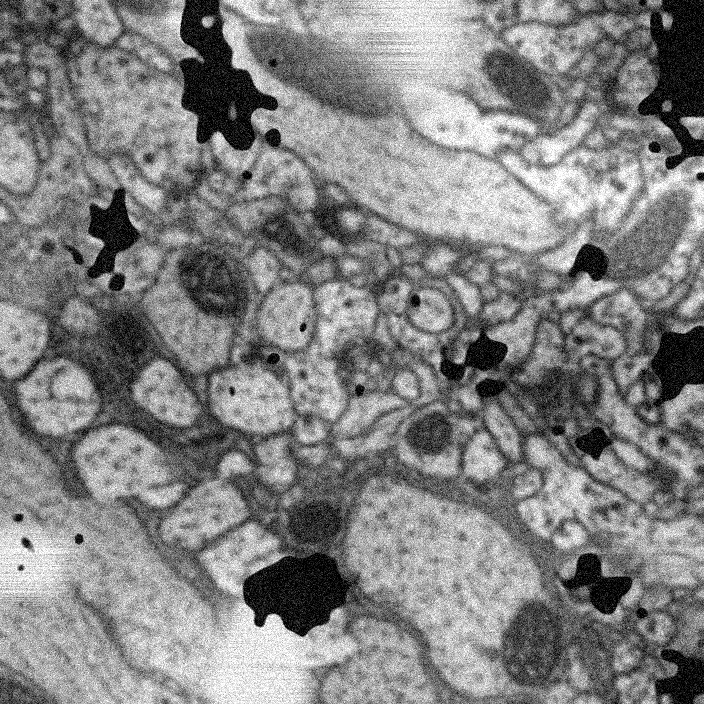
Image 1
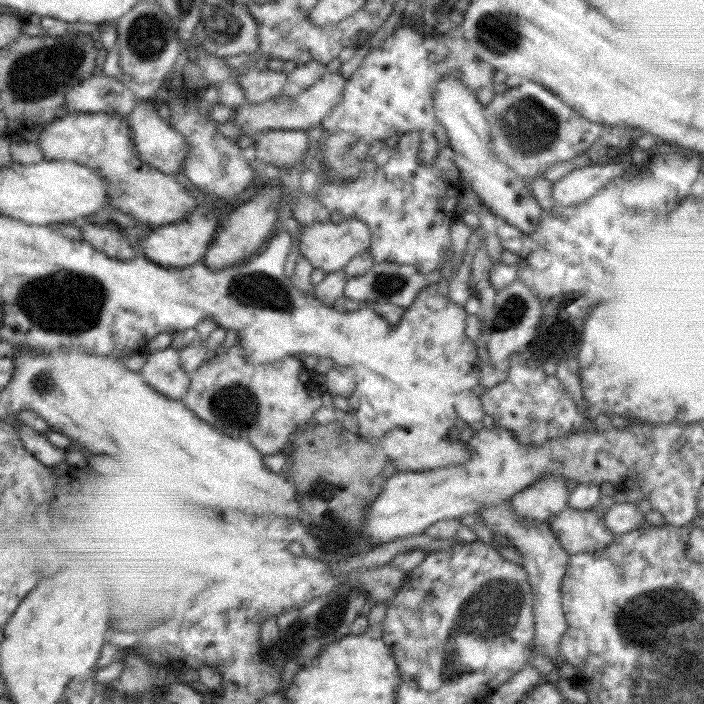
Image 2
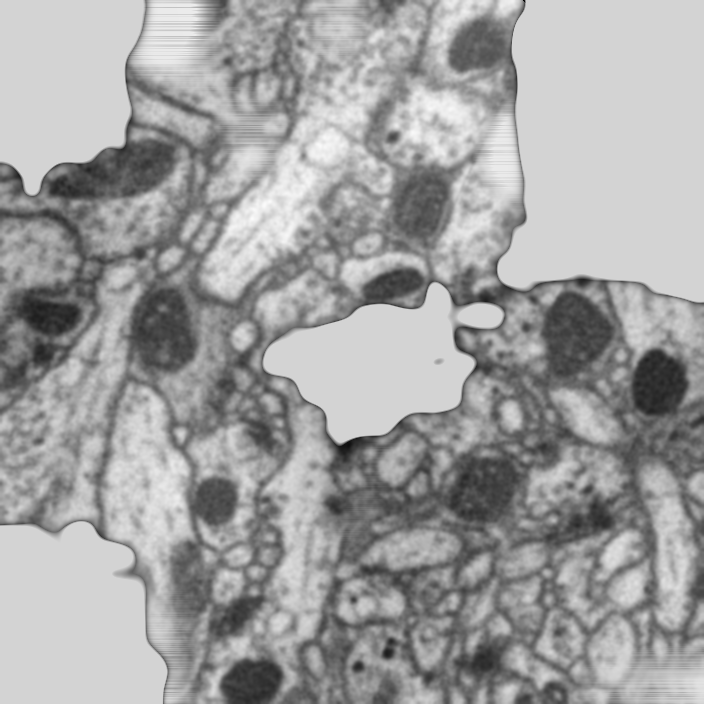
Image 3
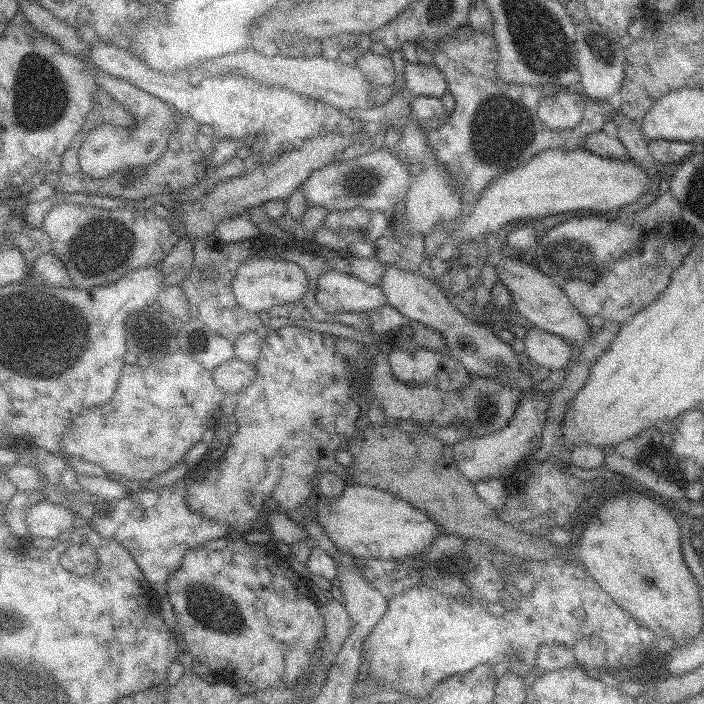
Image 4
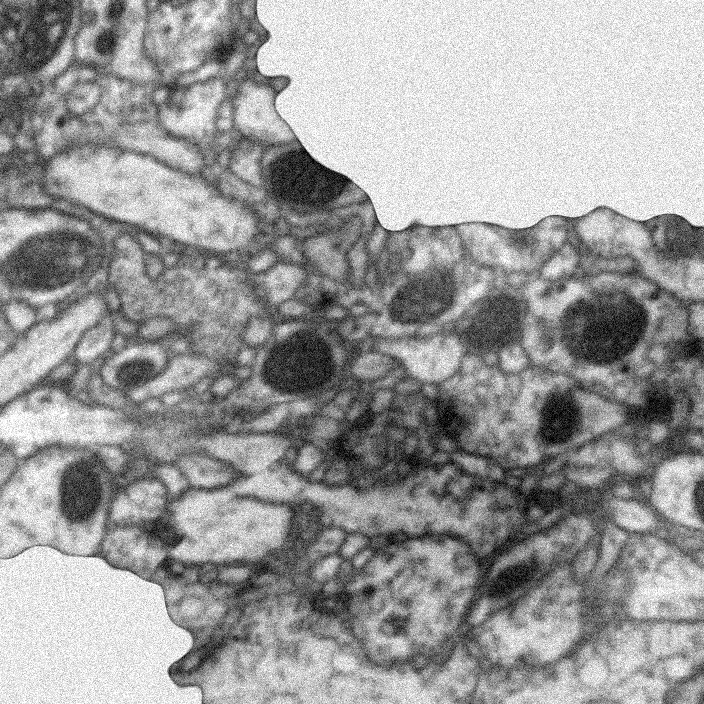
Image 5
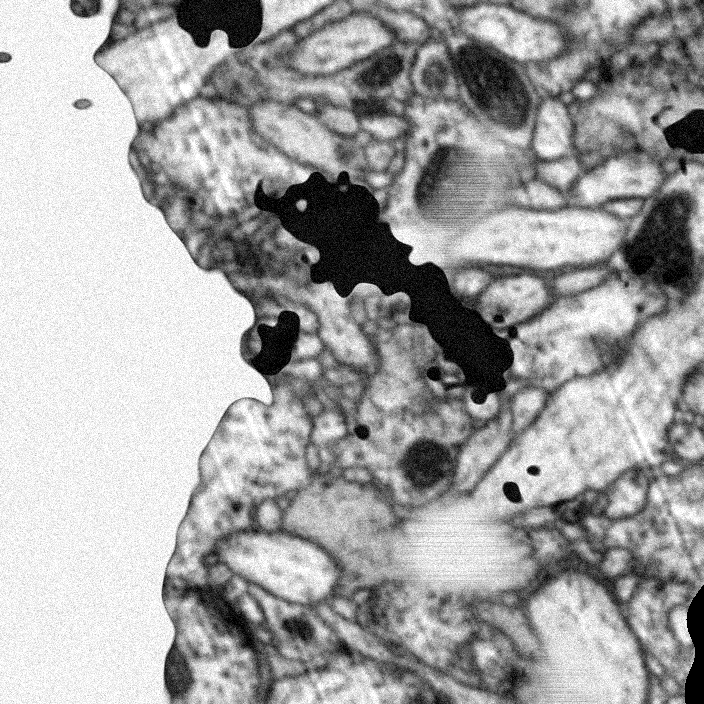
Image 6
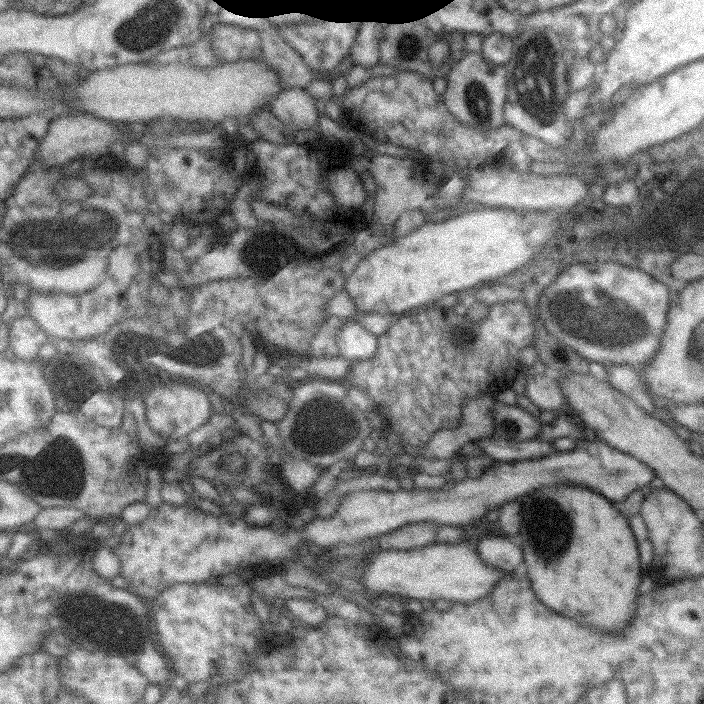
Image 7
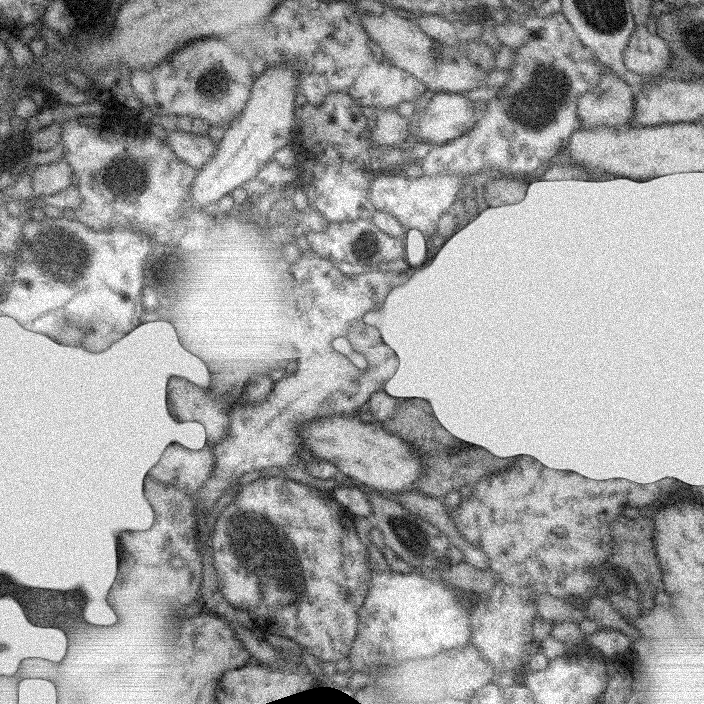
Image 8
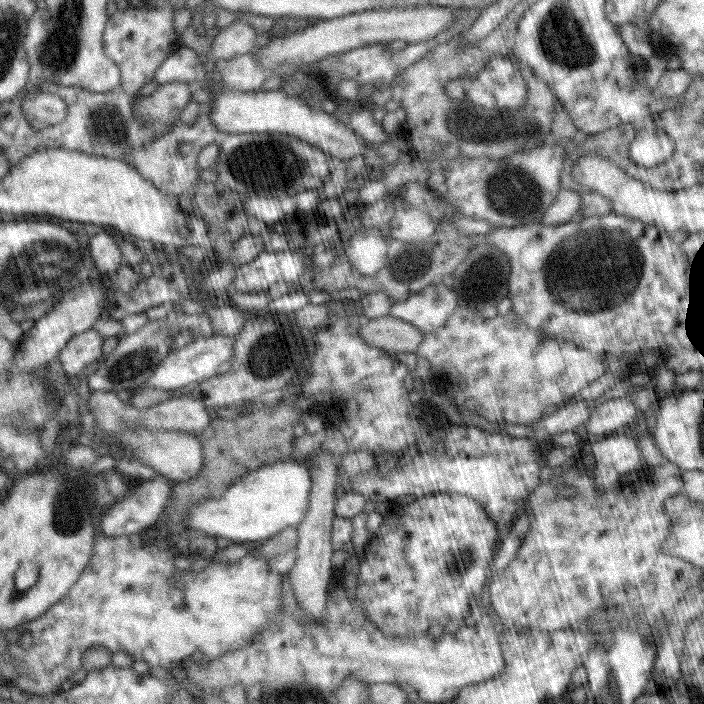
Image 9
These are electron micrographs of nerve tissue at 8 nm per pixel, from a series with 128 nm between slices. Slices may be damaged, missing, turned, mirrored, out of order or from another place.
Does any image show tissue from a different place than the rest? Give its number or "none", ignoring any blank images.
1

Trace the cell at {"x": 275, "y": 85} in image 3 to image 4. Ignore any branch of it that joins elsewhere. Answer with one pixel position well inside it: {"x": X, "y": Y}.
{"x": 47, "y": 520}

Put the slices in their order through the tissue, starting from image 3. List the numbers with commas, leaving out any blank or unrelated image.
3, 2, 8, 6, 4, 9, 5, 7

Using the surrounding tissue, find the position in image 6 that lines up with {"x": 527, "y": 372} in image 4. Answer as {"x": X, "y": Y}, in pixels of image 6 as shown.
{"x": 469, "y": 426}

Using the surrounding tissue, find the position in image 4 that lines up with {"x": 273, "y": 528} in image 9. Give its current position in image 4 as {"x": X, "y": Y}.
{"x": 389, "y": 551}

